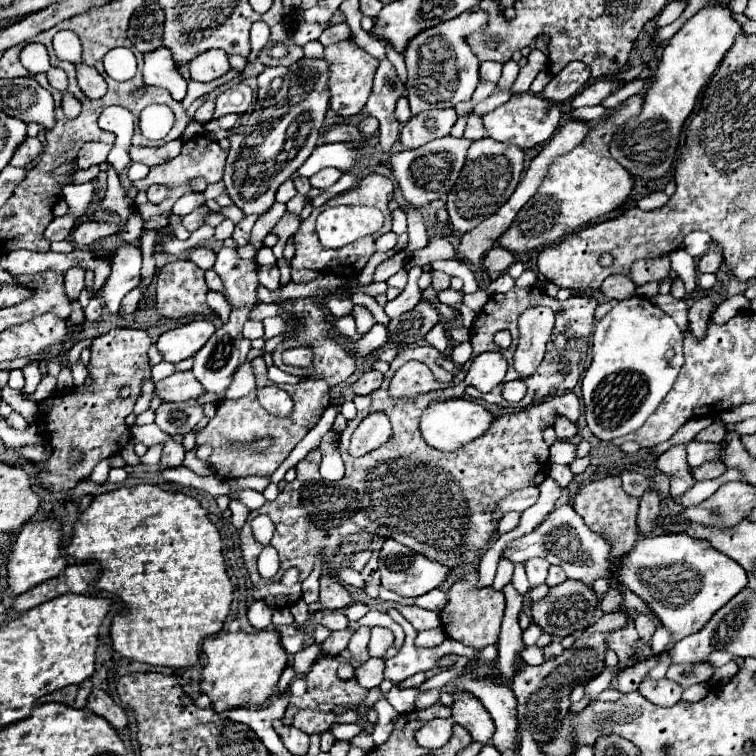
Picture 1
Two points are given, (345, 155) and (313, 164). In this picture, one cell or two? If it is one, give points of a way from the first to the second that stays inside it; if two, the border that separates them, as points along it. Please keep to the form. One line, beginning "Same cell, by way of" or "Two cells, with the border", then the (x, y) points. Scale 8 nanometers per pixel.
Same cell, by way of (329, 155)

